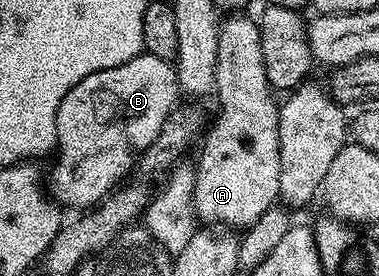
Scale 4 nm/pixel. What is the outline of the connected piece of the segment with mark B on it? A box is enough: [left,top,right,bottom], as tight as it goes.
[48,53,179,209]

